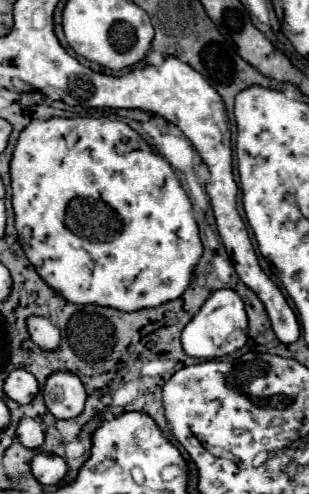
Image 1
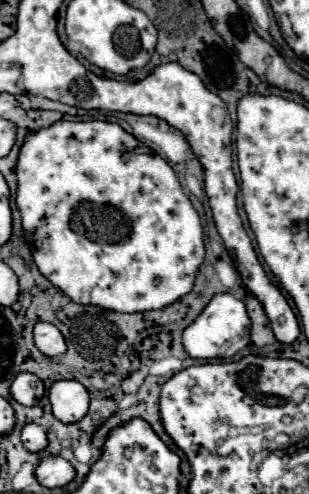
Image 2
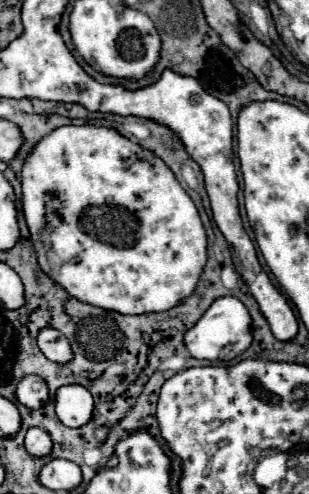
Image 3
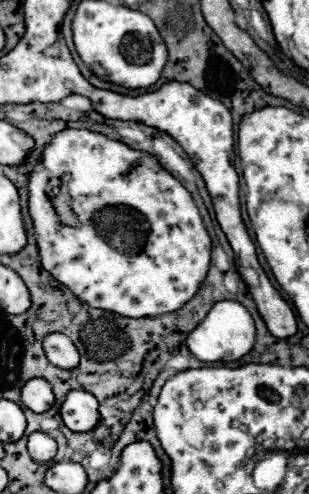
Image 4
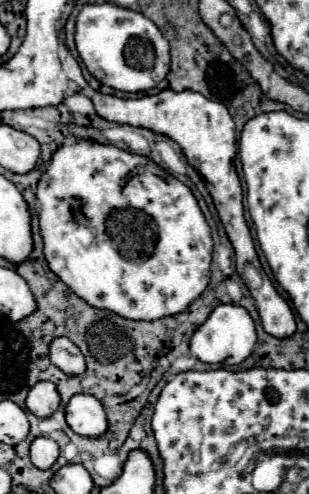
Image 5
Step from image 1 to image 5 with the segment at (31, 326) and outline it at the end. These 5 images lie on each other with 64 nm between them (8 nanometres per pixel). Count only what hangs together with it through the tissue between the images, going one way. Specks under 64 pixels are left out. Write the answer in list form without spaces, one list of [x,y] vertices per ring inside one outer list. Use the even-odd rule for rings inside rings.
[[[56,338],[50,348],[50,360],[66,374],[66,376],[82,376],[86,372],[86,360],[82,352],[68,340]]]

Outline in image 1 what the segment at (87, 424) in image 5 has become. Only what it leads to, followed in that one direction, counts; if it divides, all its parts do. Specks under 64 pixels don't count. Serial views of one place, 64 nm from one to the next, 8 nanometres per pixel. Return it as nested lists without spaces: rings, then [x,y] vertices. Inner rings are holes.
[[[54,372],[44,386],[44,402],[58,420],[70,420],[82,414],[88,394],[78,376]]]

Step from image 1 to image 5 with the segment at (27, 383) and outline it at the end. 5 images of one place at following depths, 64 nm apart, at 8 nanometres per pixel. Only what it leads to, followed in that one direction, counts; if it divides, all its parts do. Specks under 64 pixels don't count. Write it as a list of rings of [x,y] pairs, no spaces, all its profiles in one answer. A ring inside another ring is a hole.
[[[40,382],[40,384],[30,388],[28,398],[26,398],[26,406],[32,414],[46,418],[58,410],[60,400],[62,398],[60,398],[60,394],[52,382]]]

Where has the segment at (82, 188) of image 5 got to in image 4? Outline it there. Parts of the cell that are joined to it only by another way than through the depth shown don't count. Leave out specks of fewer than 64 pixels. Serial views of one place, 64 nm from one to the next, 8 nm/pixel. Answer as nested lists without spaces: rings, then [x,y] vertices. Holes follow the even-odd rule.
[[[64,130],[60,132],[44,150],[44,170],[40,172],[34,172],[30,176],[30,182],[28,182],[28,192],[30,192],[30,216],[34,220],[34,228],[36,228],[36,236],[38,236],[38,250],[40,250],[40,260],[42,260],[42,266],[58,280],[62,282],[64,286],[68,286],[68,290],[78,296],[82,302],[90,304],[92,308],[102,308],[102,310],[108,310],[108,312],[116,312],[120,316],[126,316],[126,318],[146,318],[146,316],[160,316],[160,314],[166,314],[166,312],[176,312],[180,310],[200,288],[200,284],[204,282],[206,278],[206,272],[208,272],[208,266],[210,266],[210,248],[212,248],[212,240],[208,236],[208,230],[204,228],[204,222],[202,222],[202,216],[194,204],[194,198],[192,194],[170,174],[166,172],[160,162],[146,154],[146,152],[138,152],[138,150],[132,150],[128,146],[124,146],[122,142],[116,142],[116,140],[110,140],[102,134],[96,134],[96,132],[90,132],[90,130]],[[68,176],[68,194],[72,198],[72,210],[78,218],[78,226],[68,226],[62,222],[60,214],[56,212],[56,204],[54,204],[54,196],[62,192],[64,188],[64,182],[62,178]]]

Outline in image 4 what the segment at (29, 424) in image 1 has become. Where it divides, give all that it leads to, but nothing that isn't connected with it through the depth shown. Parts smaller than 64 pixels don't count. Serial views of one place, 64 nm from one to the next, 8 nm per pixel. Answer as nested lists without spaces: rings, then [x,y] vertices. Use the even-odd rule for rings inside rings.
[[[34,432],[28,438],[28,452],[30,452],[32,460],[38,462],[38,464],[50,462],[56,456],[56,448],[58,446],[56,446],[54,438],[50,438],[50,436],[42,434],[42,432]]]

